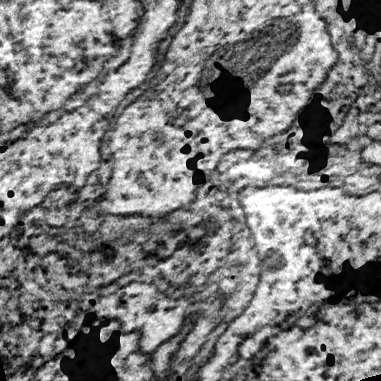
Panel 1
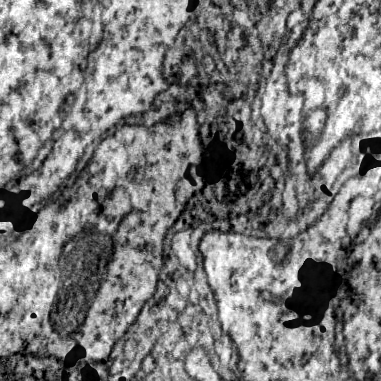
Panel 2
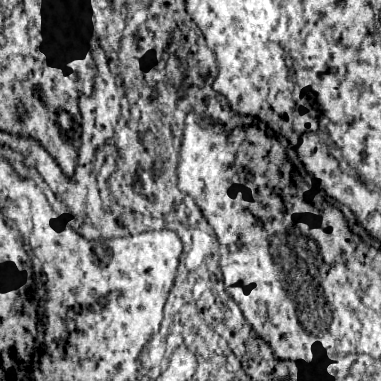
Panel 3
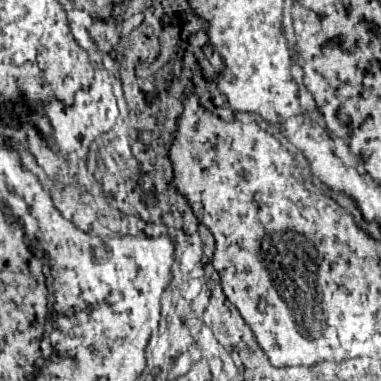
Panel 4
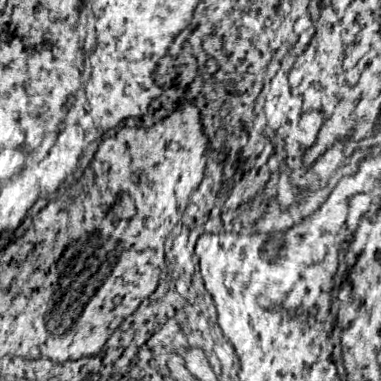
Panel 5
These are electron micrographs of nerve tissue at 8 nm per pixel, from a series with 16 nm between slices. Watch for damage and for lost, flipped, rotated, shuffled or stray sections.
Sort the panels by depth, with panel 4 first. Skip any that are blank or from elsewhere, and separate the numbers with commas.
4, 1, 5, 2, 3

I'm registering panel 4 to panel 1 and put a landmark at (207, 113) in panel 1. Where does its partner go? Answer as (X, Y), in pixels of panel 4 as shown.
(258, 231)

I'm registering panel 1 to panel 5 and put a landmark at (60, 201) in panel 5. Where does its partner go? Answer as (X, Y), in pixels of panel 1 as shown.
(167, 63)

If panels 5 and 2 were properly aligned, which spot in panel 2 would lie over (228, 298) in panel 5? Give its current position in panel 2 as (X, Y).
(232, 293)

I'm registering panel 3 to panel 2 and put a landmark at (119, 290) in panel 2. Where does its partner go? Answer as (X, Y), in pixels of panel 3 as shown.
(261, 290)

